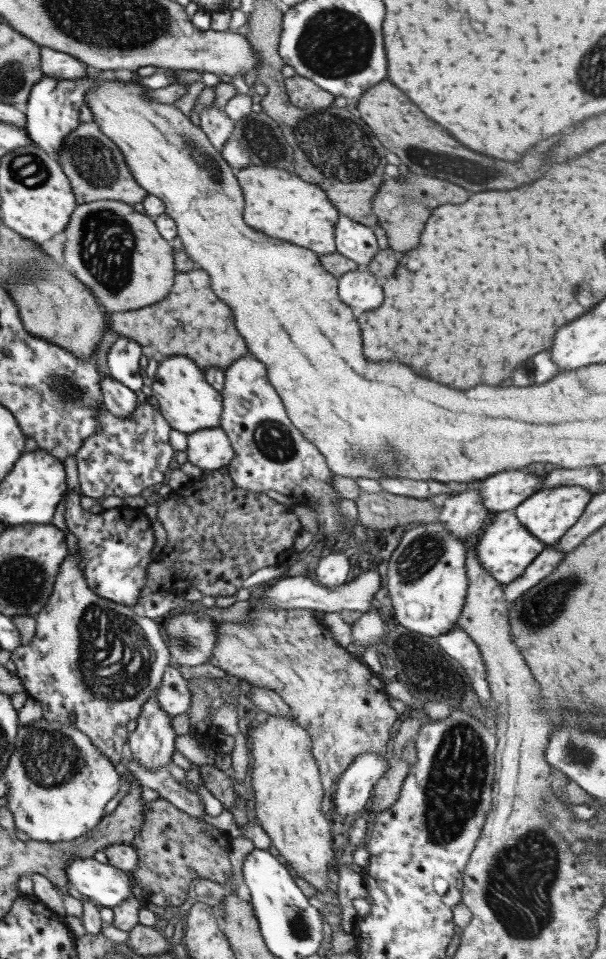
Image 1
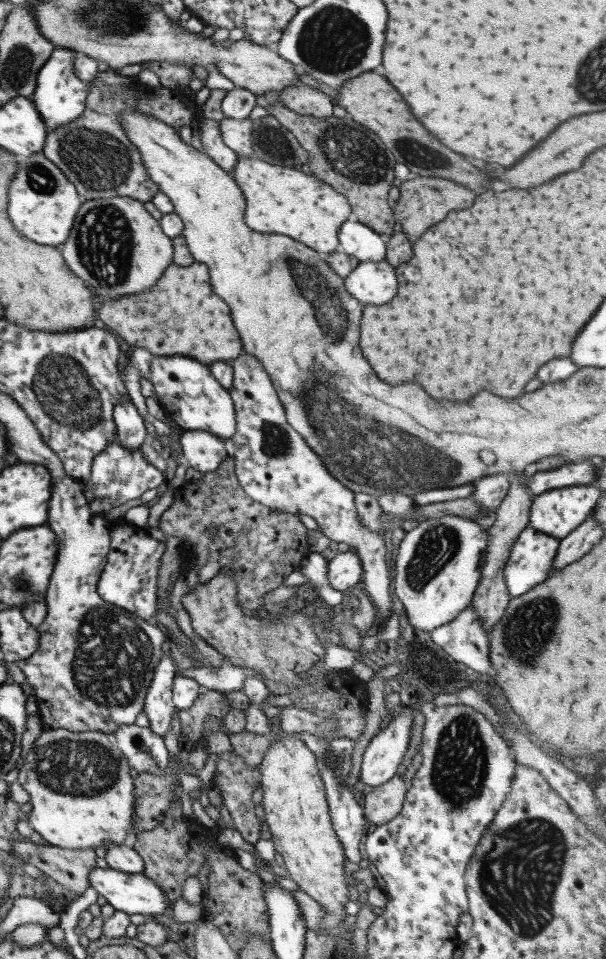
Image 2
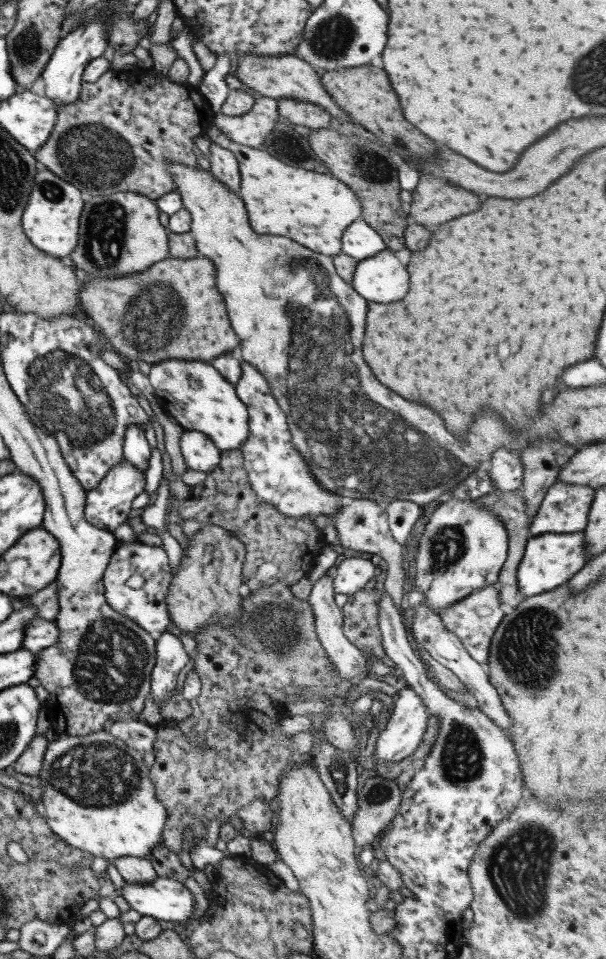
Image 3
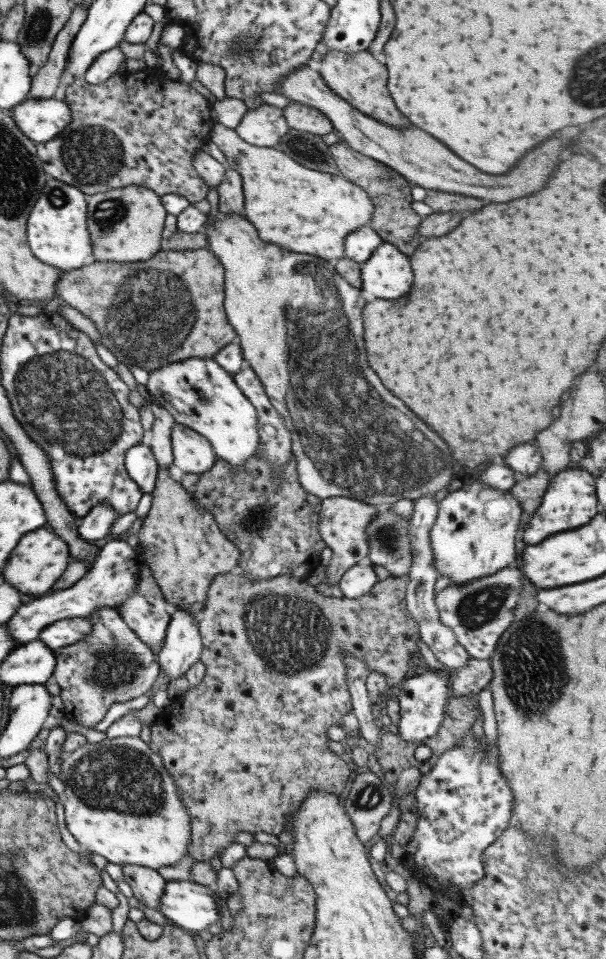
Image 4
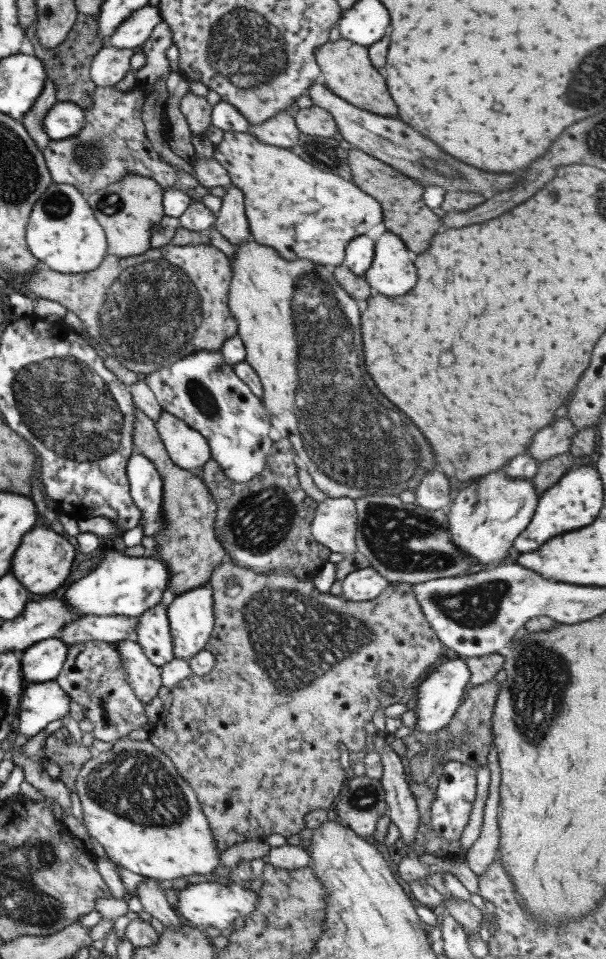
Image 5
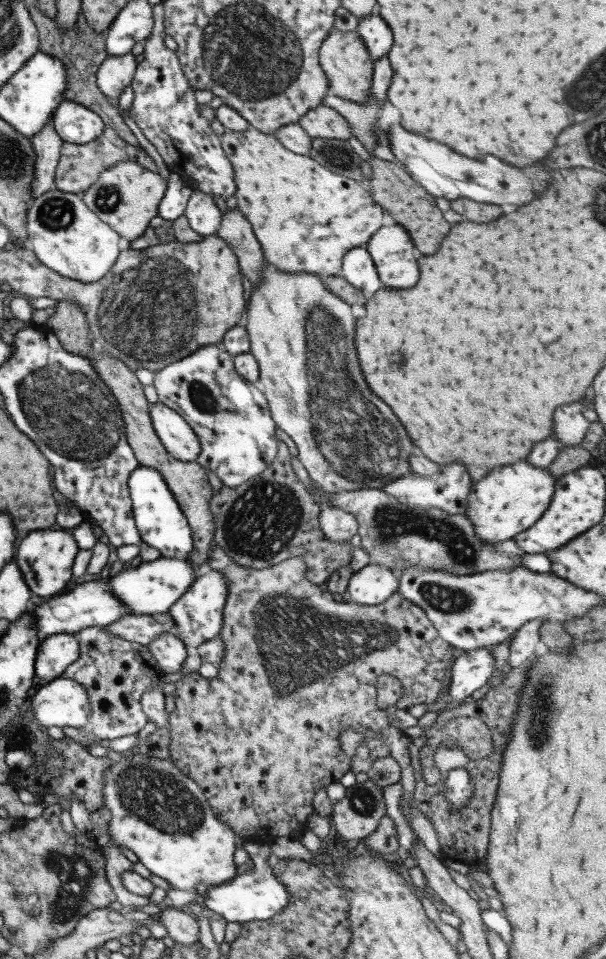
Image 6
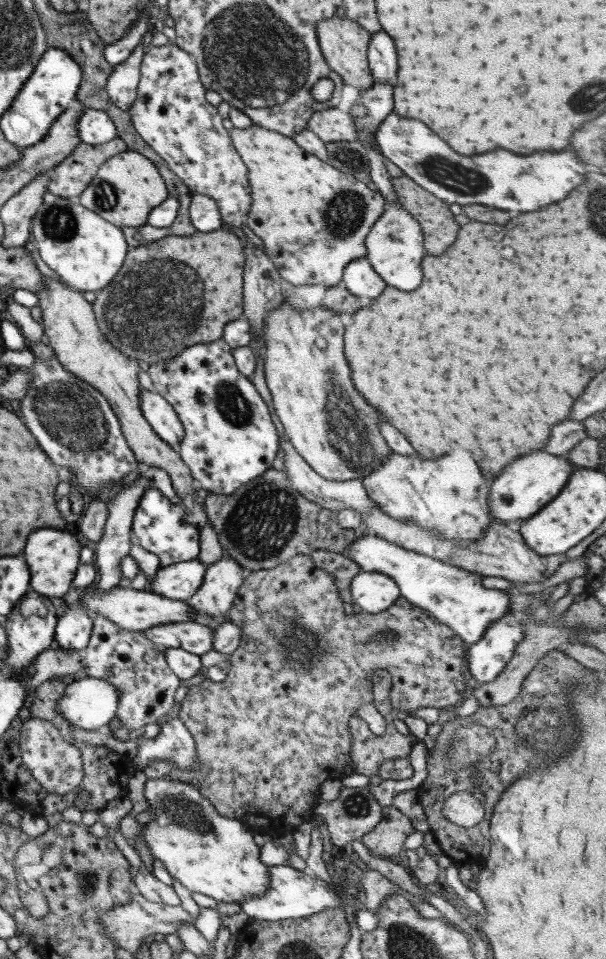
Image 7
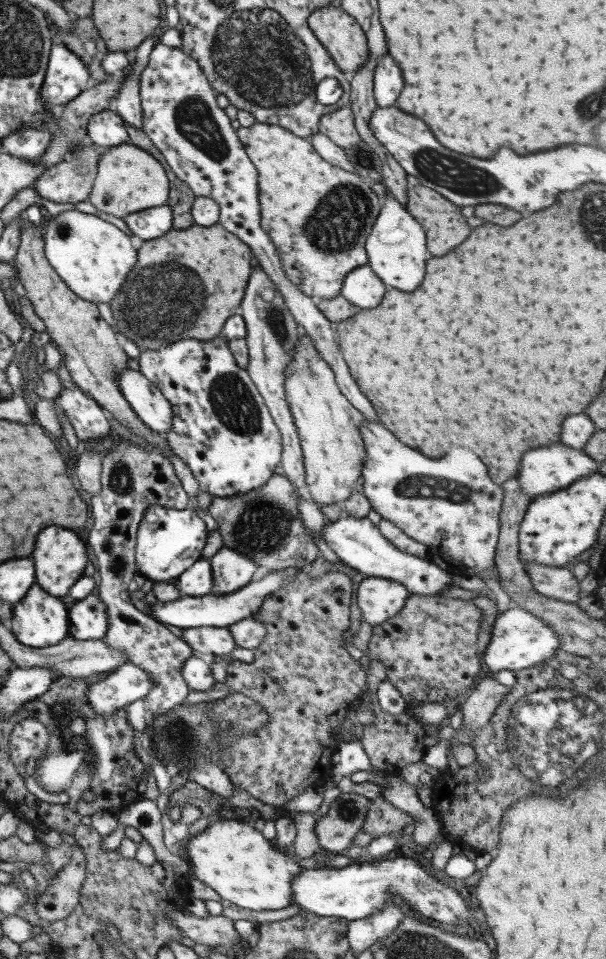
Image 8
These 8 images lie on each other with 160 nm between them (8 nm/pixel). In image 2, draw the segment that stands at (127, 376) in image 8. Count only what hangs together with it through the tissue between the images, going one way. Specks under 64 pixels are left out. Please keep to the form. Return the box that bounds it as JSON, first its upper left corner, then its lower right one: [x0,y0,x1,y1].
[180,430,230,474]

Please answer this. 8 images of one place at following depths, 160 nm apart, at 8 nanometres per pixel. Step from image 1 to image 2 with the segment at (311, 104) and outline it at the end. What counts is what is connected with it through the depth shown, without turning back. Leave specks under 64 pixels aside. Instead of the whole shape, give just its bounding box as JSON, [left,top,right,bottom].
[279,83,334,117]

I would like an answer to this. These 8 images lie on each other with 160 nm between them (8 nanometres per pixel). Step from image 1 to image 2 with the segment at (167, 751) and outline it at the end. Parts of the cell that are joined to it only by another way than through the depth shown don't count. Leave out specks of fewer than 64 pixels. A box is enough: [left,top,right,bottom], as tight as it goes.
[143,655,178,738]

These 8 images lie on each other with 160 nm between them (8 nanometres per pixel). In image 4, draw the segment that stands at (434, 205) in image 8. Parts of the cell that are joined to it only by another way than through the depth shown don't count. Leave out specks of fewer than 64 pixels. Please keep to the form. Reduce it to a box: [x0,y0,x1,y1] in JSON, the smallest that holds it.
[329,141,422,256]

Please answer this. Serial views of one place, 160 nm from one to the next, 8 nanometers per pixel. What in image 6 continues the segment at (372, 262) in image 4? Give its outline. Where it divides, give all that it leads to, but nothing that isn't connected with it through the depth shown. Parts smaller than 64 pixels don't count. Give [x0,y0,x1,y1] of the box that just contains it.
[366,223,422,288]

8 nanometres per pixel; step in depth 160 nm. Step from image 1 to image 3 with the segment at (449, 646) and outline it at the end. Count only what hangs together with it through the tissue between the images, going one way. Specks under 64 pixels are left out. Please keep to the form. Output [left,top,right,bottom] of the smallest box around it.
[439,584,505,667]

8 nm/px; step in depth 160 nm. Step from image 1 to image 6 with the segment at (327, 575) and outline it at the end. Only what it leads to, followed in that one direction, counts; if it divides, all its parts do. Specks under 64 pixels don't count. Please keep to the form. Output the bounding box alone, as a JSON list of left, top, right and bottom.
[347,562,398,606]

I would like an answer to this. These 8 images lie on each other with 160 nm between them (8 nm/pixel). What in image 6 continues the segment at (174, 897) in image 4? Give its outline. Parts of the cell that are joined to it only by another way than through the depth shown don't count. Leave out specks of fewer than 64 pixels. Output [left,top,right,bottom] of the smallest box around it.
[204,840,292,923]

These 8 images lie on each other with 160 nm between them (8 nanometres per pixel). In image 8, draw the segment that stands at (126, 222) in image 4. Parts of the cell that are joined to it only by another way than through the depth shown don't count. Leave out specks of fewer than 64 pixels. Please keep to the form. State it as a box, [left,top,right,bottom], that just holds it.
[88,144,169,219]

